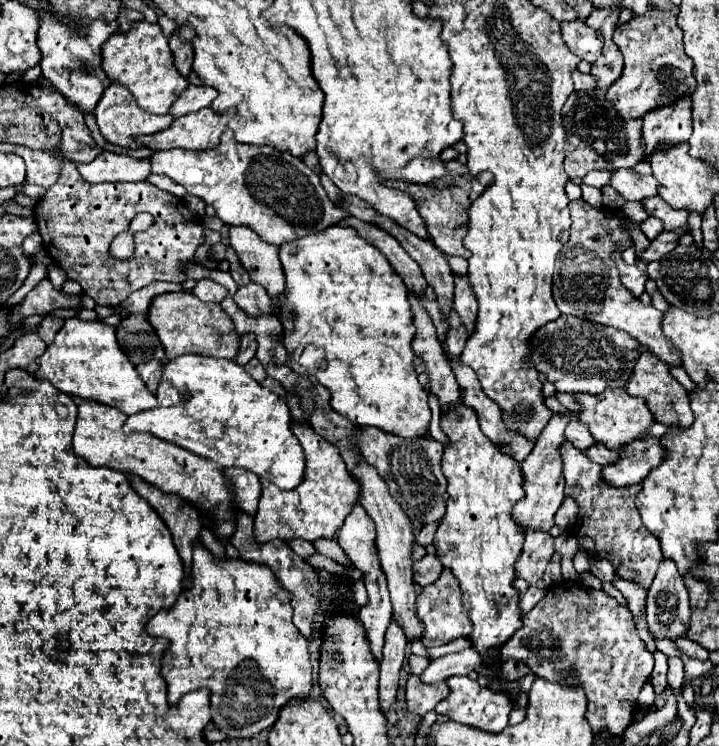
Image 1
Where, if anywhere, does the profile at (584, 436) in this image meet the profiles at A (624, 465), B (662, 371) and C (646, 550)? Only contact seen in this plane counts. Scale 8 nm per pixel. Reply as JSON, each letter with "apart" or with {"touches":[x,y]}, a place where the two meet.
{"A":"apart","B":"apart","C":{"touches":[574,446]}}

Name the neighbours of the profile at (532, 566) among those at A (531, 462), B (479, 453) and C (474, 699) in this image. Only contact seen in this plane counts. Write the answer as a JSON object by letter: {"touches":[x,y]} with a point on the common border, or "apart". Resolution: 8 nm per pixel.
{"A":{"touches":[537,529]},"B":{"touches":[520,555]},"C":"apart"}

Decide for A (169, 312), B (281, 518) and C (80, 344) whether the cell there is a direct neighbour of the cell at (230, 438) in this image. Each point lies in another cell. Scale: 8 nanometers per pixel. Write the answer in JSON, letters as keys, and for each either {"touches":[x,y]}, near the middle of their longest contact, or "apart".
{"A":{"touches":[201,355]},"B":{"touches":[304,468]},"C":{"touches":[147,409]}}

